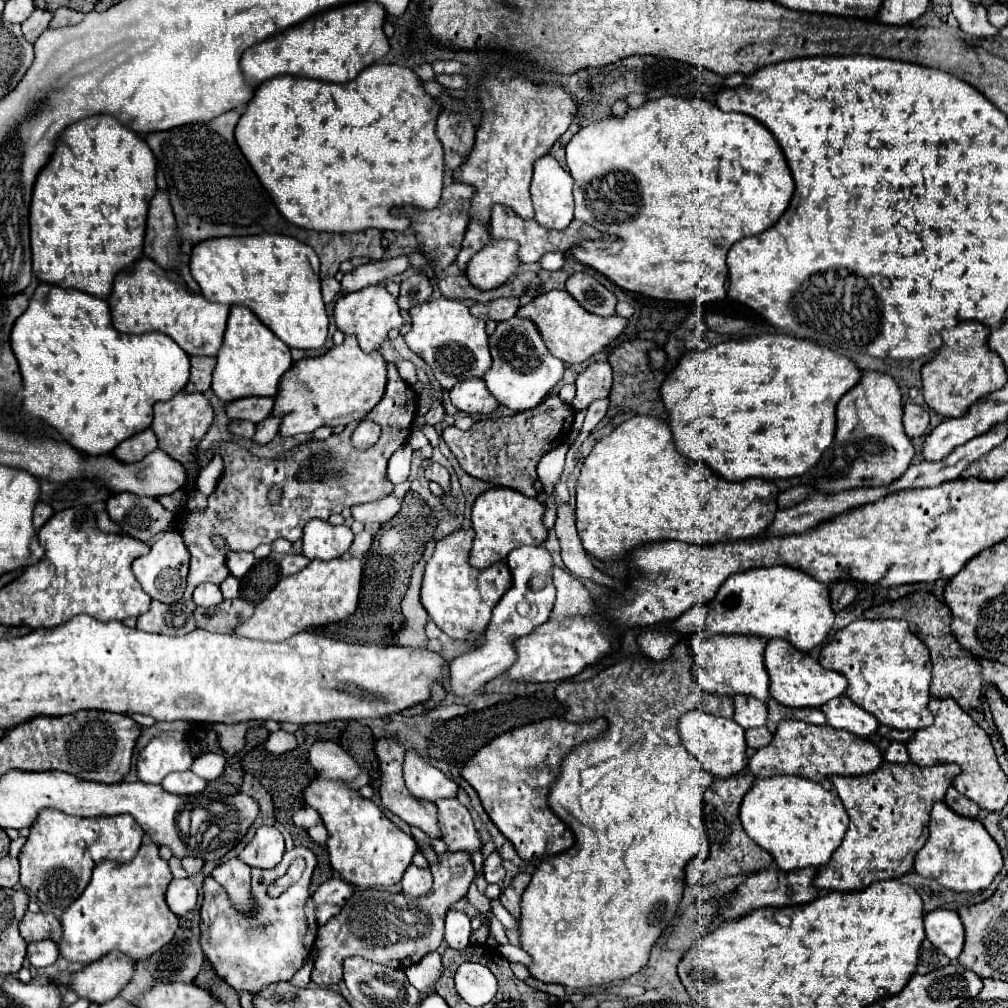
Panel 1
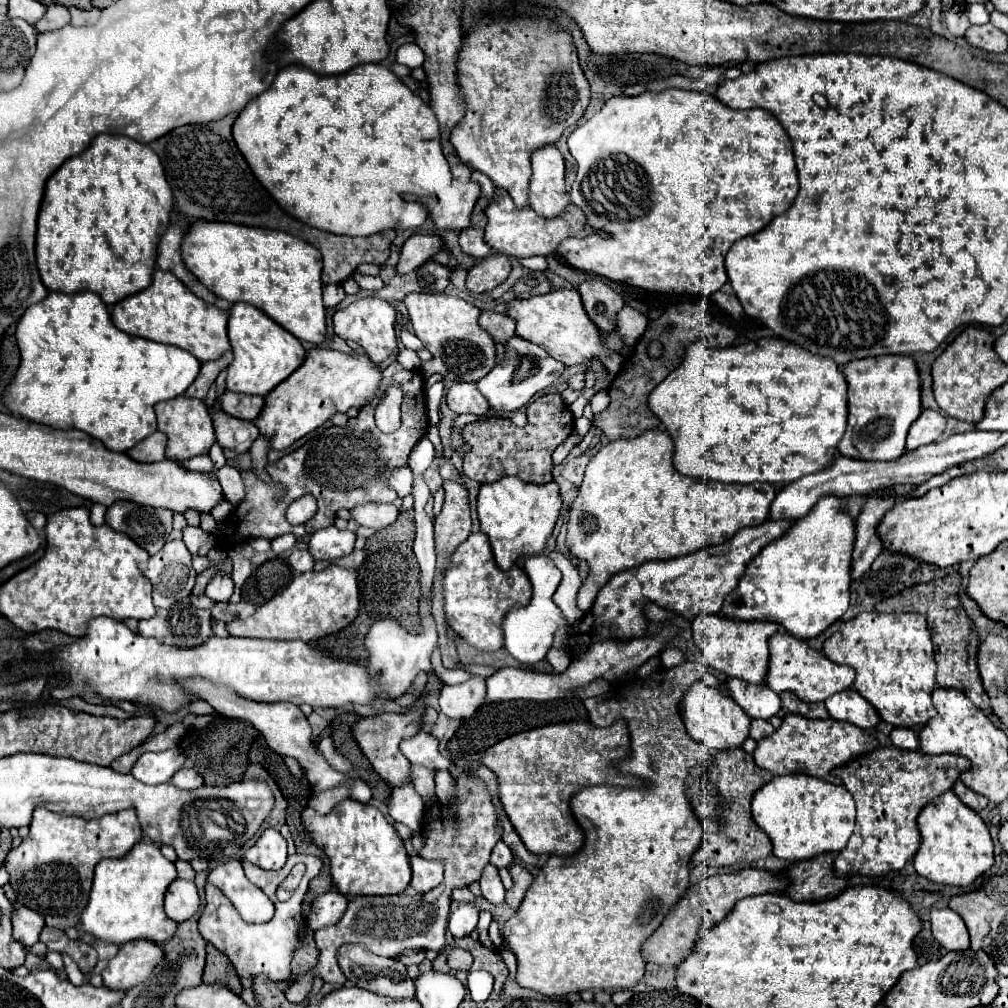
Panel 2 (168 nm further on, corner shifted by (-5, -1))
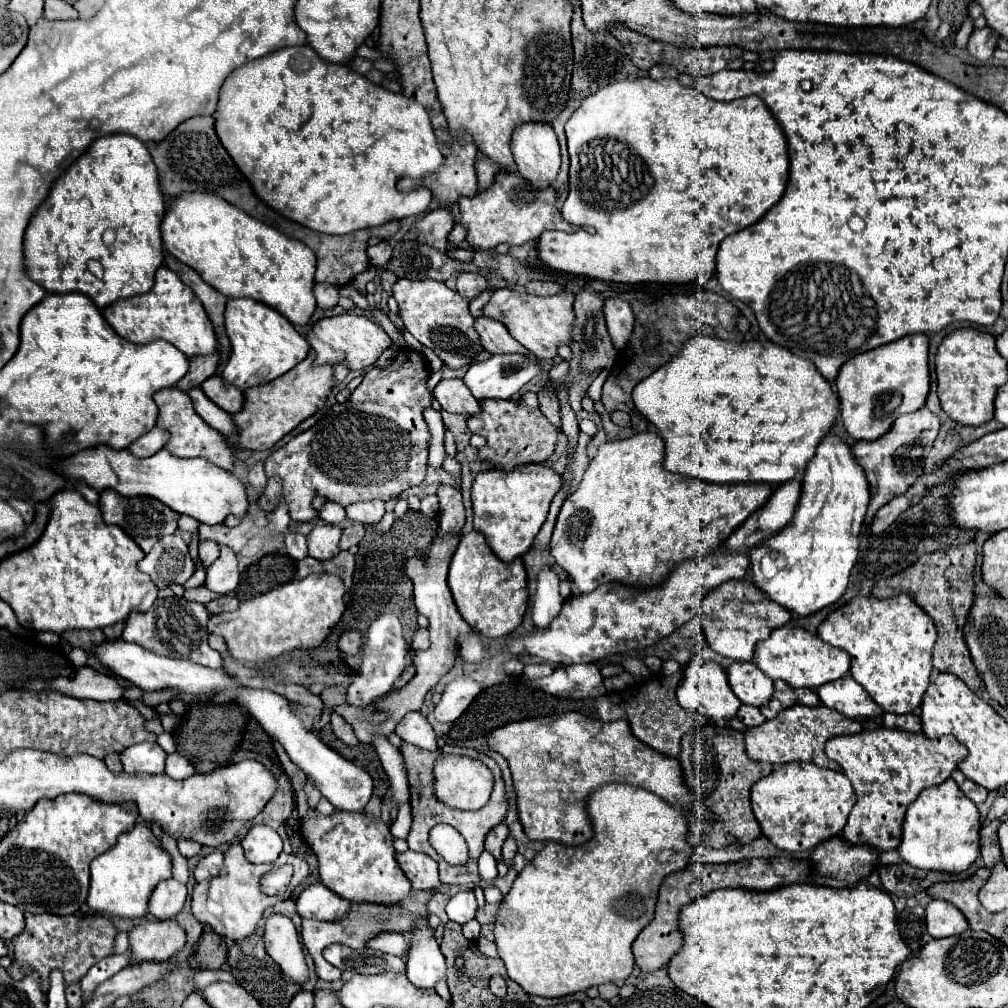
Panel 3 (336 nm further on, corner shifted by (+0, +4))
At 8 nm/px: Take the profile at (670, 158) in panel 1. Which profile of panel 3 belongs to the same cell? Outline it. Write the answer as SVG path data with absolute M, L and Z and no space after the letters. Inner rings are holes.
M650 77L624 79L618 83L606 85L604 89L598 89L592 97L586 97L582 105L576 109L576 113L568 119L566 131L568 131L568 153L570 153L570 193L562 207L562 217L578 227L596 229L594 233L596 239L594 241L588 239L588 245L592 245L592 249L586 249L586 251L592 251L592 255L580 257L582 251L580 251L580 241L576 241L576 235L544 231L542 237L538 239L538 255L548 267L564 271L564 273L572 273L572 275L584 275L584 277L616 281L616 283L678 283L682 285L682 283L696 281L704 285L716 273L716 251L722 239L756 223L770 207L774 207L782 199L788 185L790 157L788 157L786 135L780 123L774 119L774 115L766 107L766 103L756 95L742 97L730 103L720 103L702 95L700 91L692 87L682 87L678 79L660 79L660 81L654 81Z

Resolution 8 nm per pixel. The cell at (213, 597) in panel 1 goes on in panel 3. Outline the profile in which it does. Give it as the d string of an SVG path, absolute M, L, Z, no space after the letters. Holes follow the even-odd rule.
M218 545L220 547L220 555L218 559L206 569L206 587L214 593L228 593L234 591L240 583L240 571L238 571L238 561L236 561L236 553L226 547L226 545Z

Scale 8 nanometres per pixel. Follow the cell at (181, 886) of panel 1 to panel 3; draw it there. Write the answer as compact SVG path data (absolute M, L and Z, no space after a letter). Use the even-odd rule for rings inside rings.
M166 879L166 881L160 881L156 885L156 889L152 891L152 897L150 897L150 913L164 921L164 919L172 919L174 915L178 915L186 903L186 885L182 885L180 881L176 879Z

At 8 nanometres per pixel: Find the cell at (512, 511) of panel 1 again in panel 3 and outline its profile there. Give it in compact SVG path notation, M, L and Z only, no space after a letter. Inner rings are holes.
M524 465L516 471L482 471L476 475L472 485L472 505L474 505L474 529L484 533L490 549L502 561L514 561L526 553L542 523L548 517L550 503L562 487L562 477L546 465Z

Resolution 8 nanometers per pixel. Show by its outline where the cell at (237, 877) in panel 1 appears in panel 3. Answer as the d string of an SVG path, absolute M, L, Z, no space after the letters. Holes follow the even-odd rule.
M212 851L198 863L198 867L194 869L194 877L196 881L208 881L218 877L222 869L224 869L224 855L220 851Z

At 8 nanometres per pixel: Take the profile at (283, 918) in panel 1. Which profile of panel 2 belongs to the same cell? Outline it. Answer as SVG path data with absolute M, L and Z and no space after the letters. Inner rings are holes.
M293 854L293 856L287 858L287 864L279 872L265 872L265 870L261 870L259 866L255 866L247 860L241 860L241 862L243 862L243 866L247 866L247 878L257 888L261 888L271 898L271 902L275 904L275 916L265 924L243 922L243 918L237 914L237 910L229 902L229 898L217 886L207 884L205 886L205 910L199 918L199 932L207 942L211 942L219 952L223 952L233 962L233 966L235 966L235 970L241 978L265 974L275 982L281 982L281 980L289 982L291 980L291 956L293 956L293 950L297 948L299 932L305 928L305 918L301 916L301 902L303 902L303 896L307 892L309 880L315 878L321 870L321 860L315 858L315 856ZM297 862L303 862L307 866L307 872L305 872L299 888L293 892L293 896L287 902L279 902L277 896L275 896L275 890L287 878L287 874L291 872L291 868Z

